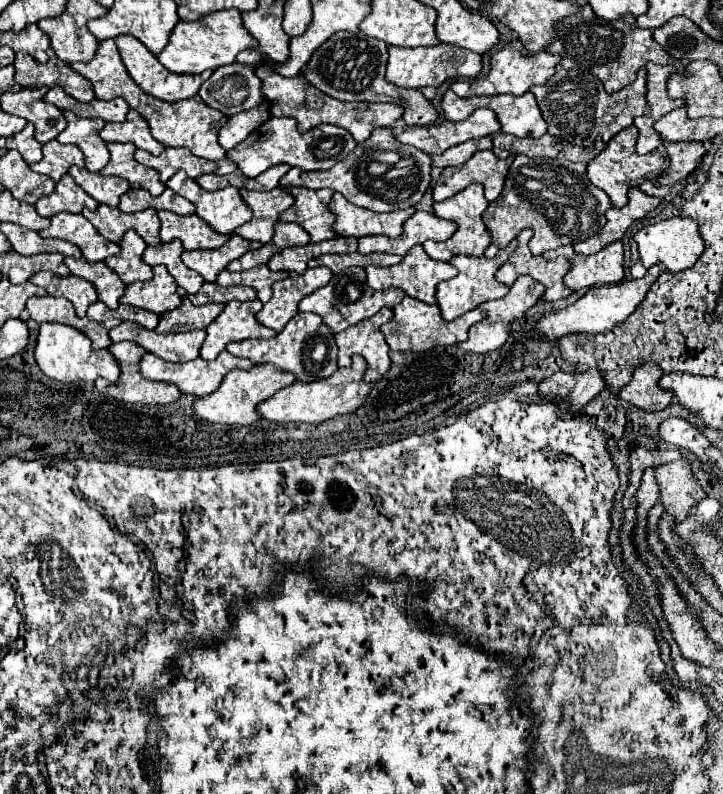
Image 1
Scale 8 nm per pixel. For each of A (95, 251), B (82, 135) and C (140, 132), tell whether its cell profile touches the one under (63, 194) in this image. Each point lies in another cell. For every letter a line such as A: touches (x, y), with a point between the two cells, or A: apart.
A: touches (66, 211)
B: apart
C: apart

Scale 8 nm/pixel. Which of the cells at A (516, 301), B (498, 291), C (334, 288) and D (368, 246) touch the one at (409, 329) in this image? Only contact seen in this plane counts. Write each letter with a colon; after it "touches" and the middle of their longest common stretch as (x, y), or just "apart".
A: touches (473, 324)
B: touches (441, 314)
C: touches (399, 302)
D: apart

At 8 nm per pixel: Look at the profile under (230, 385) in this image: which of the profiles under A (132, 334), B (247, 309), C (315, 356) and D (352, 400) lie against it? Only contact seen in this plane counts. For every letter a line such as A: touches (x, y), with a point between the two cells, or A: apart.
A: apart
B: apart
C: touches (277, 368)
D: touches (270, 397)

